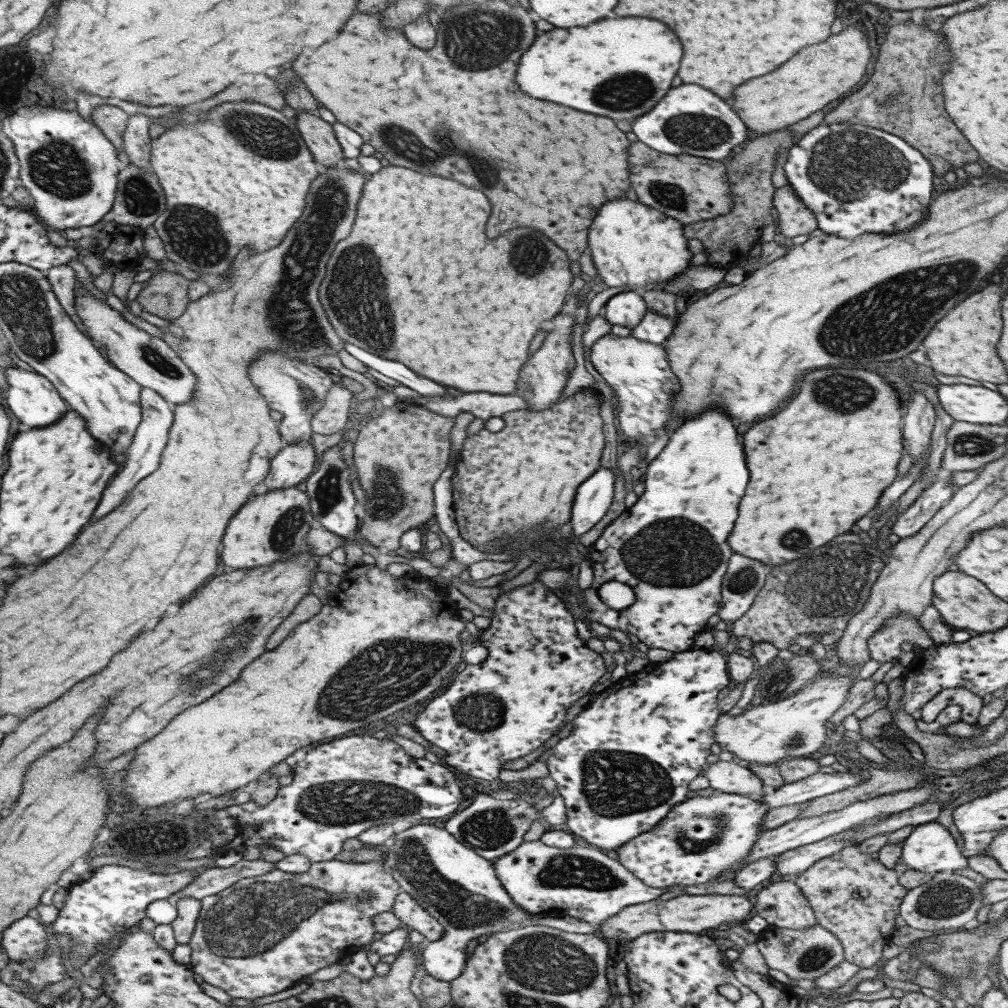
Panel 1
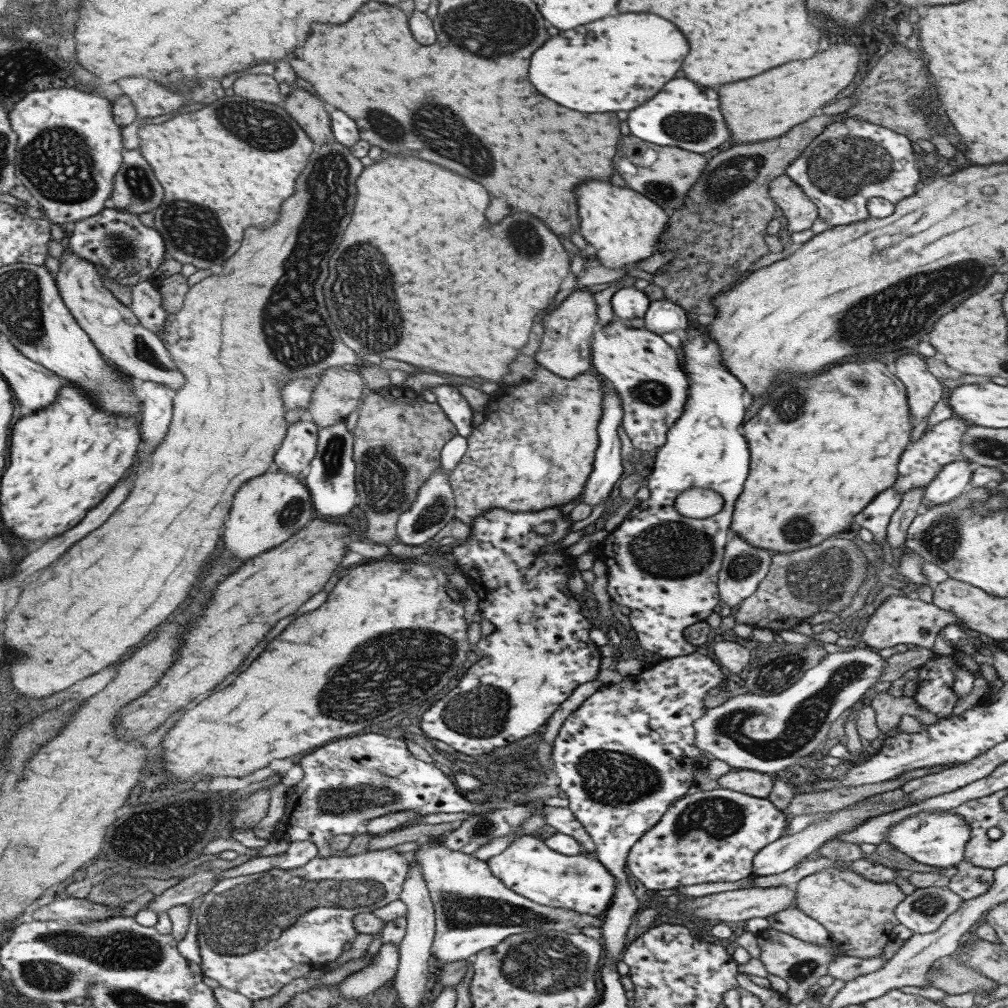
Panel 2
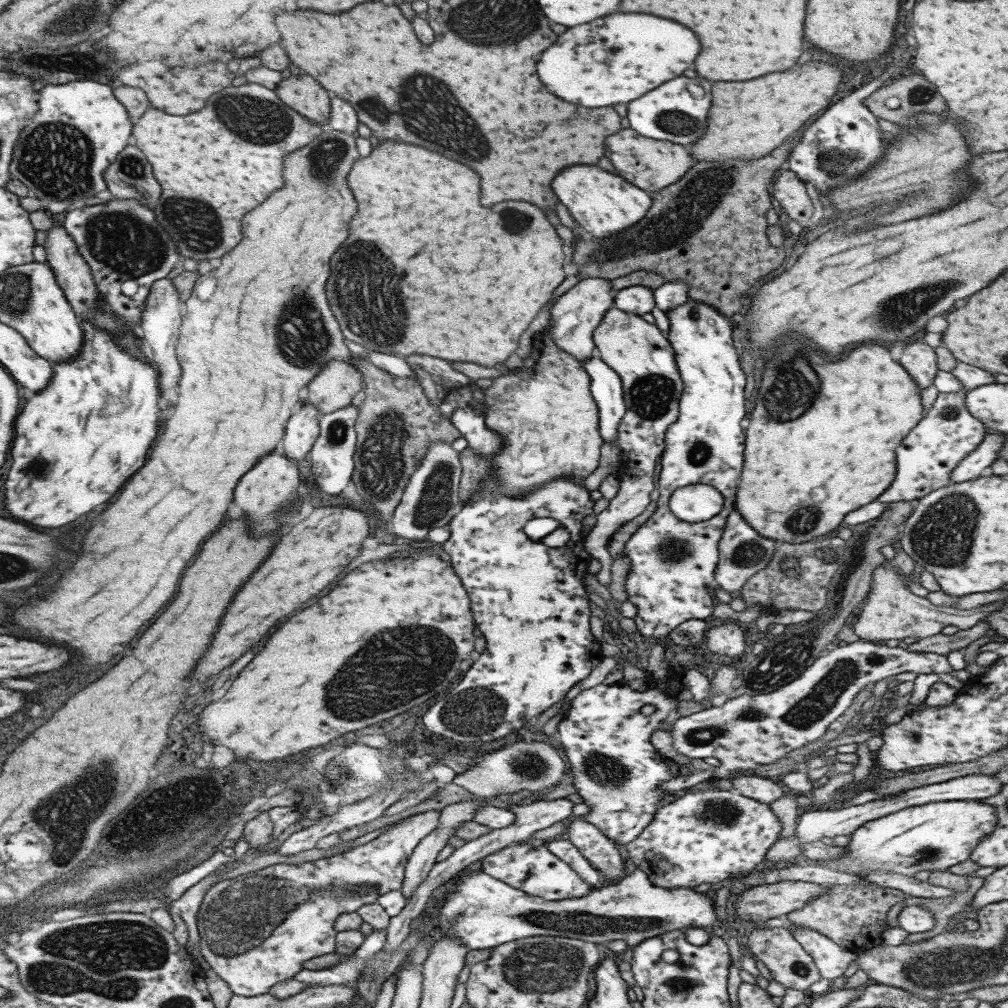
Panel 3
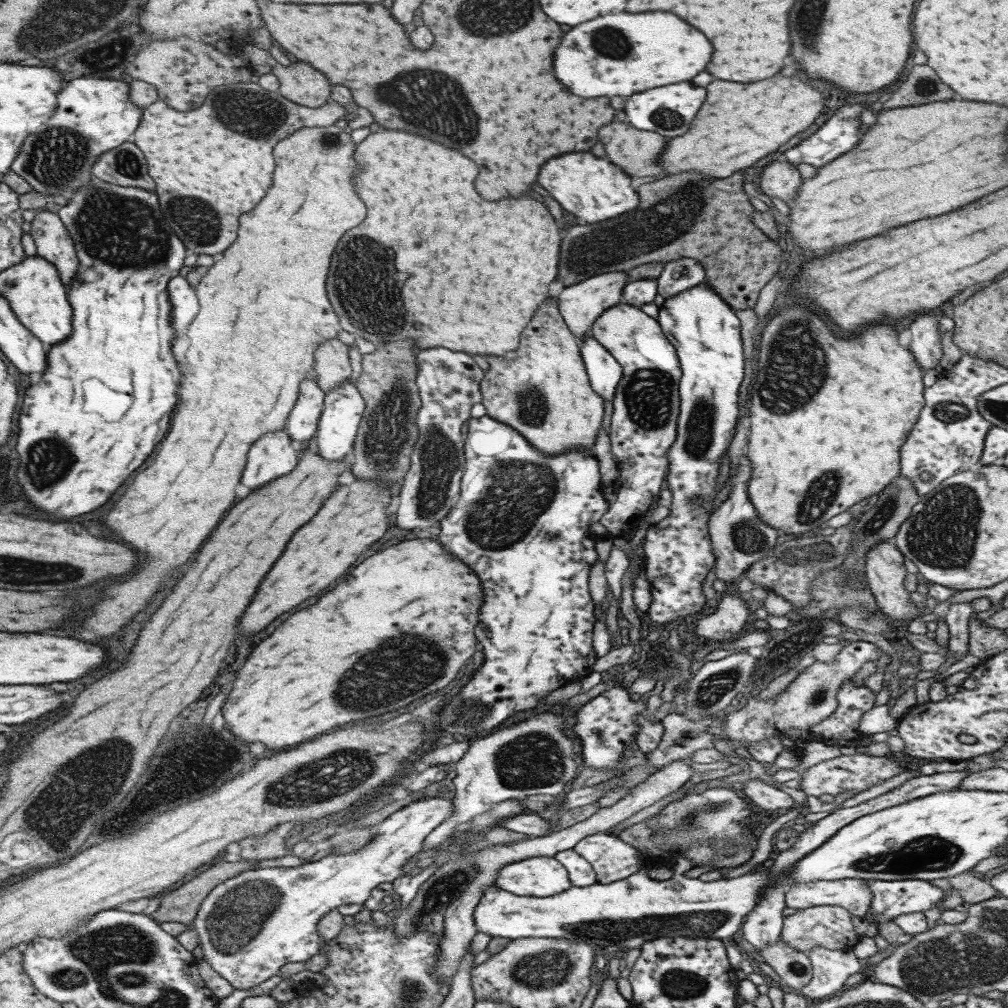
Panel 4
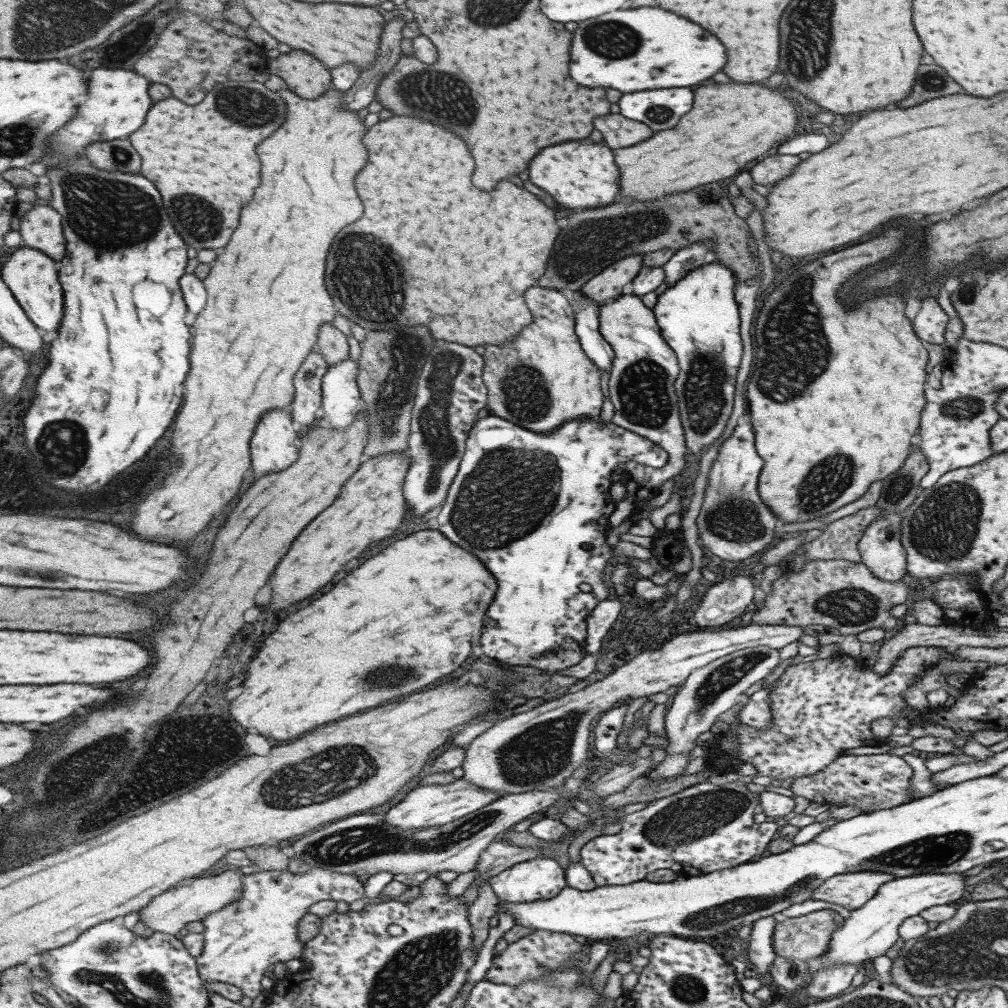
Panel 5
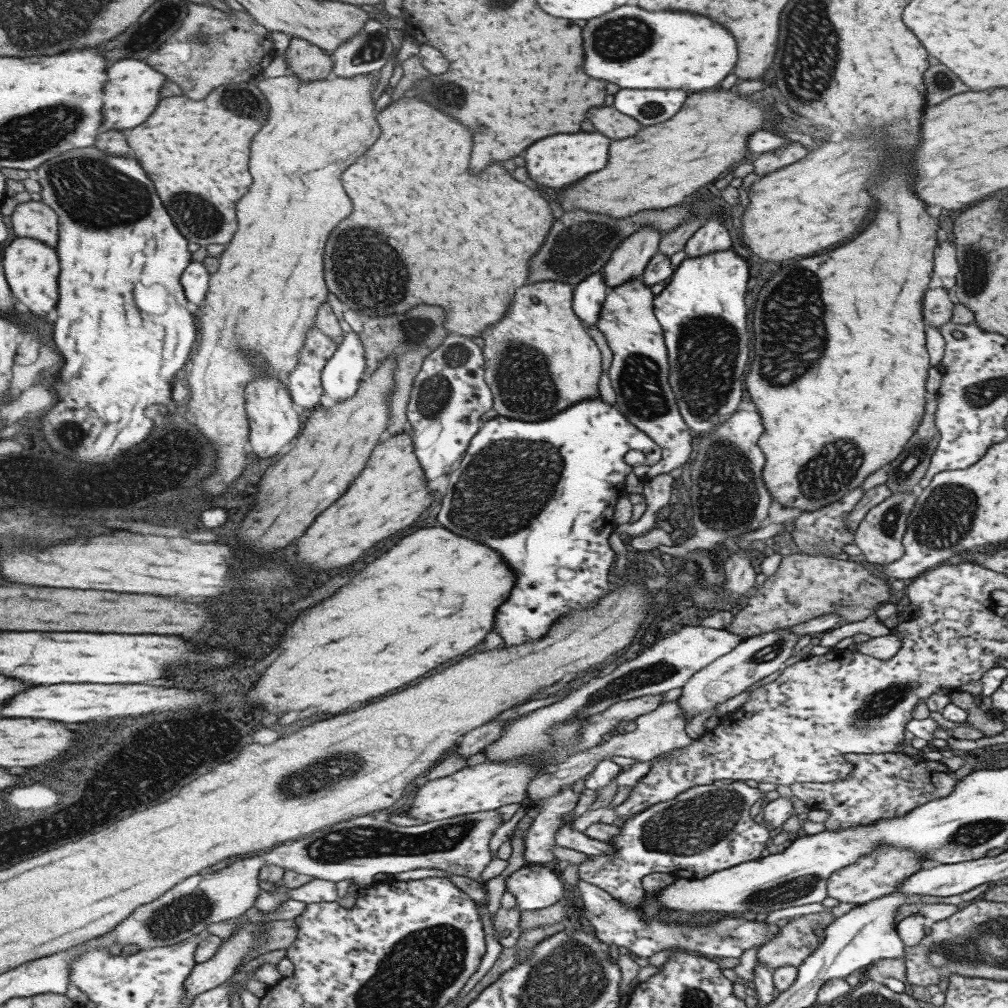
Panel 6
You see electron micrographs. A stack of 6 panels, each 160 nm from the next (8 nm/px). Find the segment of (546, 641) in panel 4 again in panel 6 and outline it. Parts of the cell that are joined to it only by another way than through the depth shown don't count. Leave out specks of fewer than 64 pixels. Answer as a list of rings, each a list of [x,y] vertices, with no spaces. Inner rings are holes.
[[[600,396],[576,402],[573,406],[569,406],[569,410],[561,410],[561,414],[555,414],[553,418],[549,418],[545,422],[523,422],[521,419],[510,419],[497,415],[481,423],[477,432],[470,438],[459,466],[449,473],[447,494],[441,498],[439,512],[437,512],[437,522],[443,528],[451,530],[453,534],[477,540],[477,542],[493,548],[495,552],[501,554],[501,558],[515,572],[515,578],[517,578],[515,586],[513,586],[507,602],[503,602],[497,608],[495,626],[493,626],[499,632],[499,636],[503,638],[505,646],[515,646],[515,644],[539,640],[559,616],[565,616],[569,610],[579,610],[581,606],[589,606],[589,604],[593,606],[595,600],[609,592],[607,576],[611,576],[609,566],[611,566],[611,562],[615,561],[616,554],[609,548],[607,537],[615,530],[613,509],[617,502],[618,494],[624,491],[623,480],[633,469],[623,461],[623,455],[628,450],[640,450],[643,452],[646,458],[645,466],[647,467],[654,465],[661,458],[661,449],[657,446],[657,443],[653,442],[644,432],[635,428],[617,410],[617,407],[607,404]]]

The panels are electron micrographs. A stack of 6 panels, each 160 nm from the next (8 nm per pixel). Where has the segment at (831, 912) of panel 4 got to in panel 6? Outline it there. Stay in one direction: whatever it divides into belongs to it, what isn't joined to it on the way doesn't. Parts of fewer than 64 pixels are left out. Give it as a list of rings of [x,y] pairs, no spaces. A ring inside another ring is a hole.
[[[819,912],[800,917],[791,918],[780,923],[779,929],[755,952],[756,962],[764,964],[771,971],[780,966],[799,966],[805,958],[817,948],[817,937],[811,929],[811,924],[823,924],[827,926],[833,922],[833,915],[827,912]]]

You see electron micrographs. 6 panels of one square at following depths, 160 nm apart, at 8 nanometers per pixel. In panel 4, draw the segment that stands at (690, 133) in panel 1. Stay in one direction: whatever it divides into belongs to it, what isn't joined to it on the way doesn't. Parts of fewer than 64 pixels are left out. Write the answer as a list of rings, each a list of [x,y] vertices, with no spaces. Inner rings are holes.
[[[677,82],[677,84],[669,84],[669,86],[659,86],[655,90],[645,90],[641,94],[633,94],[625,100],[623,106],[623,114],[627,116],[625,121],[637,130],[649,130],[649,132],[657,132],[661,136],[673,138],[683,134],[689,124],[691,118],[695,116],[695,112],[699,110],[699,106],[705,100],[705,90],[699,86],[693,86],[689,82]]]

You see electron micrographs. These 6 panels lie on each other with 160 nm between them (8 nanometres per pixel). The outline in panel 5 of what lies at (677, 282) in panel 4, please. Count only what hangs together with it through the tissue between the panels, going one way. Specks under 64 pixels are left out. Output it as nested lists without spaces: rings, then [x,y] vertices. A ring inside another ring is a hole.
[[[695,242],[691,246],[685,246],[674,252],[671,259],[661,267],[663,269],[665,284],[673,286],[678,280],[682,280],[691,269],[715,262],[713,244],[711,242]]]

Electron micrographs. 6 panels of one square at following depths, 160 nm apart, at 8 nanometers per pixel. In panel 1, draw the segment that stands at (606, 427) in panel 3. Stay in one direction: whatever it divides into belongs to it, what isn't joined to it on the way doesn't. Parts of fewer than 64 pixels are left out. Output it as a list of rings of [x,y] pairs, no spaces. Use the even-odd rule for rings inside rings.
[[[597,467],[597,470],[576,488],[571,505],[570,522],[573,541],[583,532],[587,532],[607,512],[613,497],[615,476],[609,468]]]

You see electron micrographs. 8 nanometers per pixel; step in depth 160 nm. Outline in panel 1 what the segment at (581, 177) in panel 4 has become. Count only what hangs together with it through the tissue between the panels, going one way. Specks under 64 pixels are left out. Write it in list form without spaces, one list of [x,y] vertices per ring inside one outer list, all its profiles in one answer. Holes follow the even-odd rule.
[[[627,197],[609,200],[601,206],[601,210],[597,210],[589,226],[586,245],[601,283],[607,287],[628,287],[629,291],[638,293],[649,290],[664,291],[667,282],[671,282],[684,268],[691,266],[689,260],[693,256],[688,250],[683,226],[677,220]]]

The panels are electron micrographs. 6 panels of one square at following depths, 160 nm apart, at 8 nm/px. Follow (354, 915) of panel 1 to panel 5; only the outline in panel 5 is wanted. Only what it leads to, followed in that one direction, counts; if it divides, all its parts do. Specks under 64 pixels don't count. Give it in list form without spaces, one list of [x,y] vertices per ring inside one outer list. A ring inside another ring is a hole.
[[[461,778],[454,779],[451,783],[445,785],[417,785],[401,801],[387,810],[383,822],[397,827],[398,830],[418,831],[464,817],[498,798],[500,798],[499,793],[481,790],[481,788],[477,788],[471,782],[465,782]],[[321,867],[310,868],[305,873],[292,874],[287,870],[257,870],[249,875],[242,875],[241,896],[231,904],[204,916],[202,922],[203,946],[196,960],[196,971],[200,983],[212,980],[226,982],[239,988],[242,997],[254,999],[262,991],[261,980],[267,966],[275,962],[299,959],[304,942],[298,941],[298,922],[307,913],[307,908],[318,900],[343,900],[353,902],[364,896],[364,883],[357,881],[357,874],[341,874],[340,872],[323,870]]]

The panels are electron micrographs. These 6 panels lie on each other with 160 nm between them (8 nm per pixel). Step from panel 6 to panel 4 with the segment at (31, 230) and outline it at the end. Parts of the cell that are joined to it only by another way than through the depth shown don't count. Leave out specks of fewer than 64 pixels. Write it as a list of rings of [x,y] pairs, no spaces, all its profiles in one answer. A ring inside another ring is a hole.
[[[40,210],[36,213],[31,228],[30,235],[37,245],[39,256],[57,267],[64,286],[71,290],[80,261],[64,219],[58,213]]]

